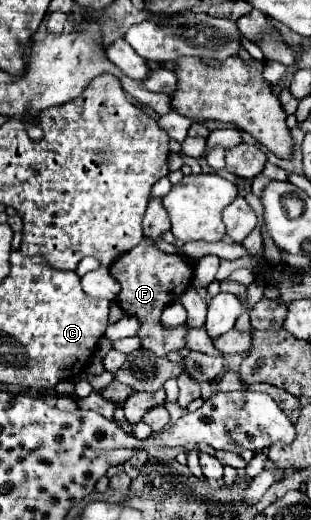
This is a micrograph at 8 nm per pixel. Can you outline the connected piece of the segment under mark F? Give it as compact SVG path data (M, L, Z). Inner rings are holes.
M141 242L131 252L119 256L119 260L115 260L115 264L109 266L109 270L111 270L111 276L115 276L115 280L121 284L121 292L117 296L119 306L123 308L123 312L133 314L141 320L141 328L137 334L143 338L143 348L149 348L157 356L165 356L167 352L185 348L187 326L161 328L159 318L161 318L161 310L167 304L177 302L181 298L181 294L189 288L191 278L193 278L191 260L177 256L177 254L165 254L159 248L153 248L145 242Z

